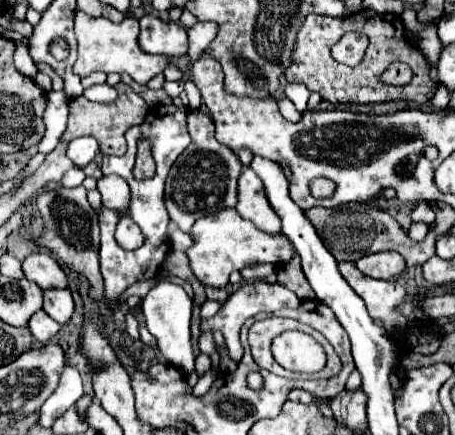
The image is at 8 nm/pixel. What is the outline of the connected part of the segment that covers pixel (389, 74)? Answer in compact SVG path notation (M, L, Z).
M400 62L392 63L382 75L382 81L386 81L388 85L406 85L410 79L412 70L407 64Z

